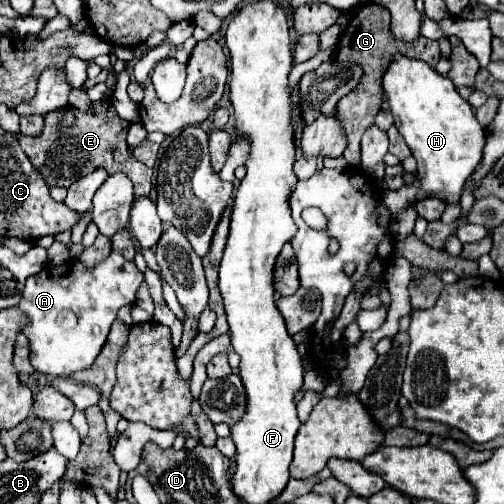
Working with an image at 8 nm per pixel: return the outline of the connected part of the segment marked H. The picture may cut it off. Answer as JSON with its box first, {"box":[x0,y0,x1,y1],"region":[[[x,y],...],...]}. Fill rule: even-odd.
{"box":[383,56,487,204],"region":[[[397,56],[383,76],[385,98],[391,106],[395,126],[417,160],[415,186],[427,196],[455,204],[461,198],[467,178],[477,170],[487,130],[477,122],[475,108],[459,96],[453,82],[435,72],[429,64]]]}

